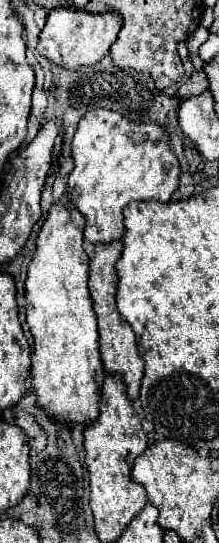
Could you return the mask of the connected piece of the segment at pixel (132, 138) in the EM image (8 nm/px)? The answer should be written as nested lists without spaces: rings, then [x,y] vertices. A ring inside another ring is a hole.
[[[93,108],[89,110],[75,132],[73,144],[73,160],[75,168],[69,174],[67,182],[67,198],[73,206],[79,208],[79,212],[85,216],[85,242],[97,244],[97,242],[113,242],[123,236],[123,208],[133,200],[159,200],[169,202],[171,194],[179,186],[179,160],[169,146],[169,134],[165,134],[165,128],[159,124],[147,122],[147,124],[135,124],[129,122],[125,116],[107,110],[107,108]]]

